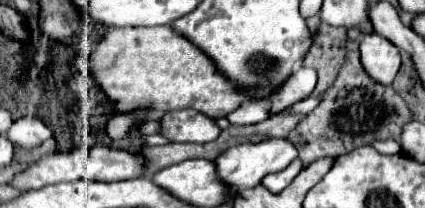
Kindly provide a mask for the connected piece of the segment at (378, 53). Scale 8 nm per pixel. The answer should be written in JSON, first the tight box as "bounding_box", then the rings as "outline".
{"bounding_box":[361,34,401,86],"outline":[[[367,34],[361,38],[361,62],[365,72],[383,86],[389,86],[401,66],[399,50],[379,34]]]}

